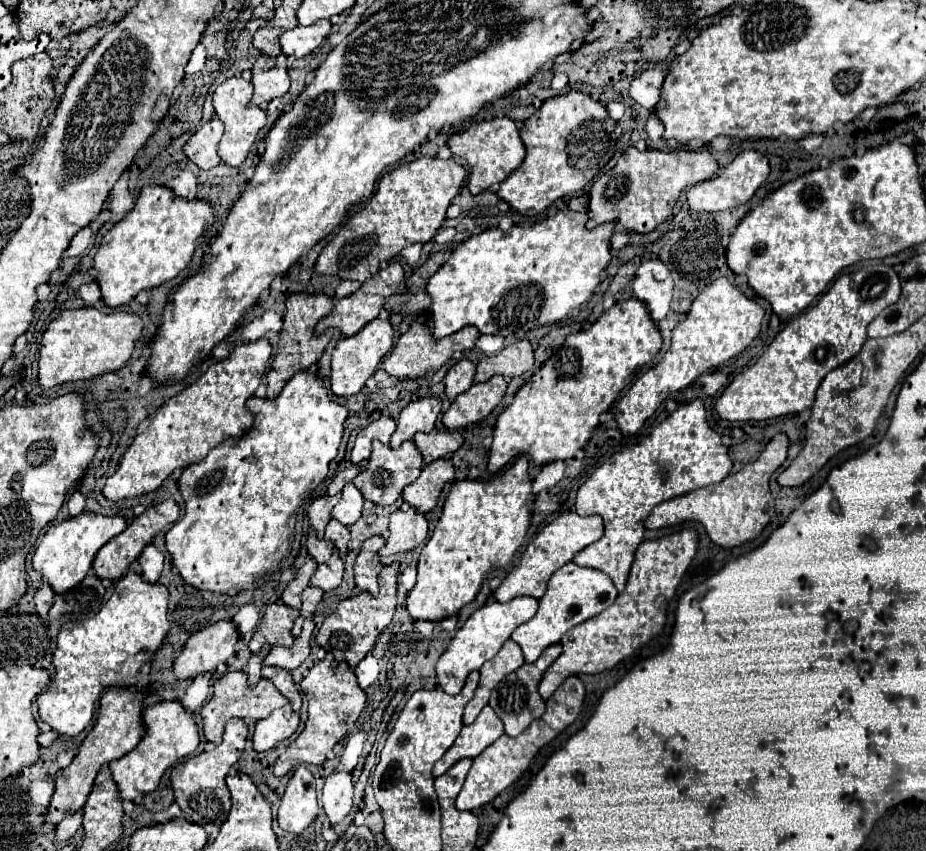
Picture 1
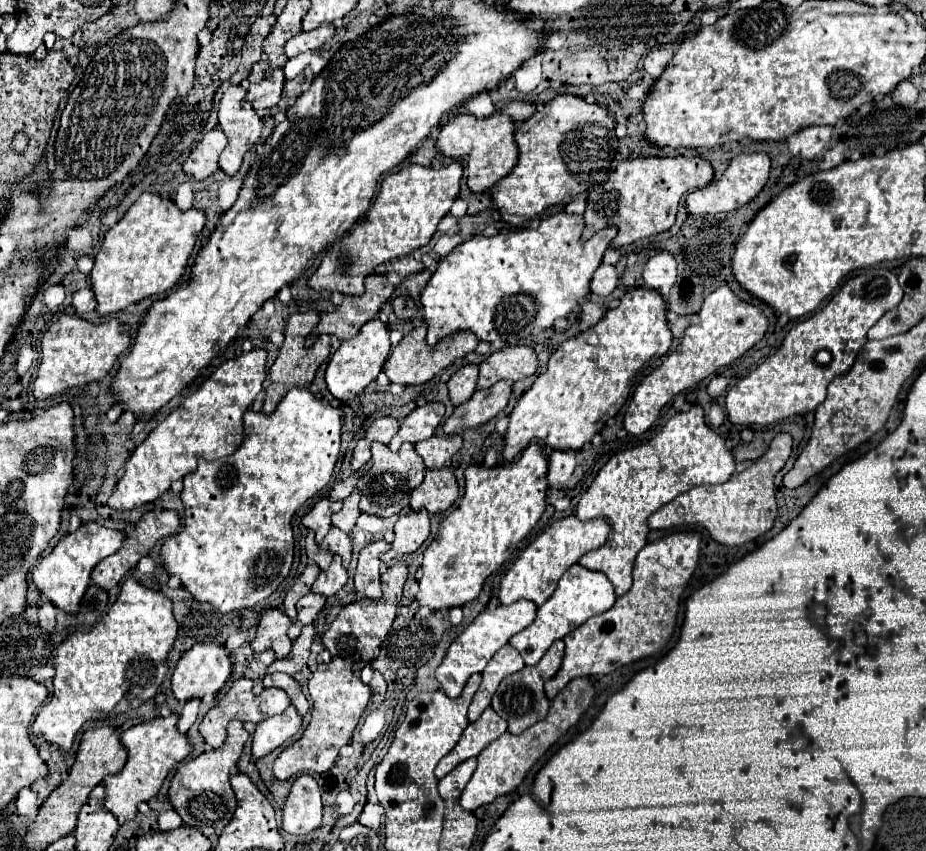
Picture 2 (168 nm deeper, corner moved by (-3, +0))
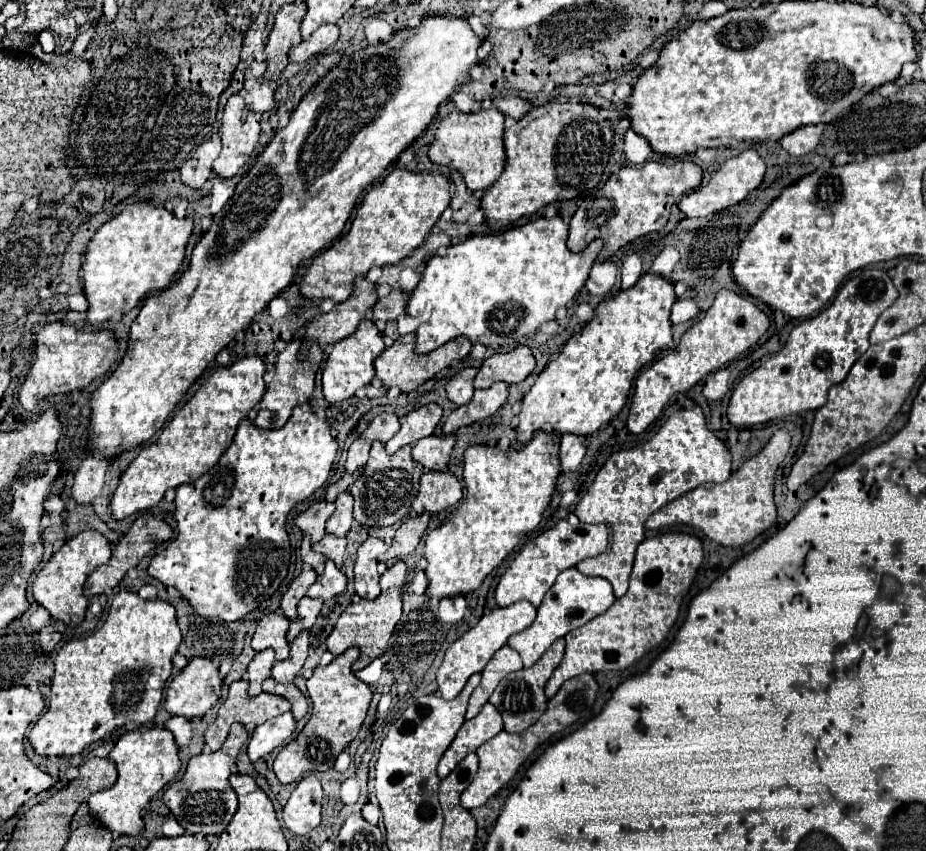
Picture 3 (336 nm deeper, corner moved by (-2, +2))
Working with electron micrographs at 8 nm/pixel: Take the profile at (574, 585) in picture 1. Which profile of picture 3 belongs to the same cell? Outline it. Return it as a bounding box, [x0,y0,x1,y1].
[508,567,616,667]

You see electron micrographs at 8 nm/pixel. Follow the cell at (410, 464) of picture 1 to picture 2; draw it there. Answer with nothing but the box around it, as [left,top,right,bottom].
[357,443,425,517]

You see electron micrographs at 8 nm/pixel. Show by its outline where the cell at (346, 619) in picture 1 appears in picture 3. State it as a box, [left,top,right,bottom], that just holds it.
[326,561,406,671]

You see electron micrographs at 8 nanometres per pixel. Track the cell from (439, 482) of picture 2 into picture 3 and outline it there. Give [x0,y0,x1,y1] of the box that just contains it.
[418,471,462,513]

